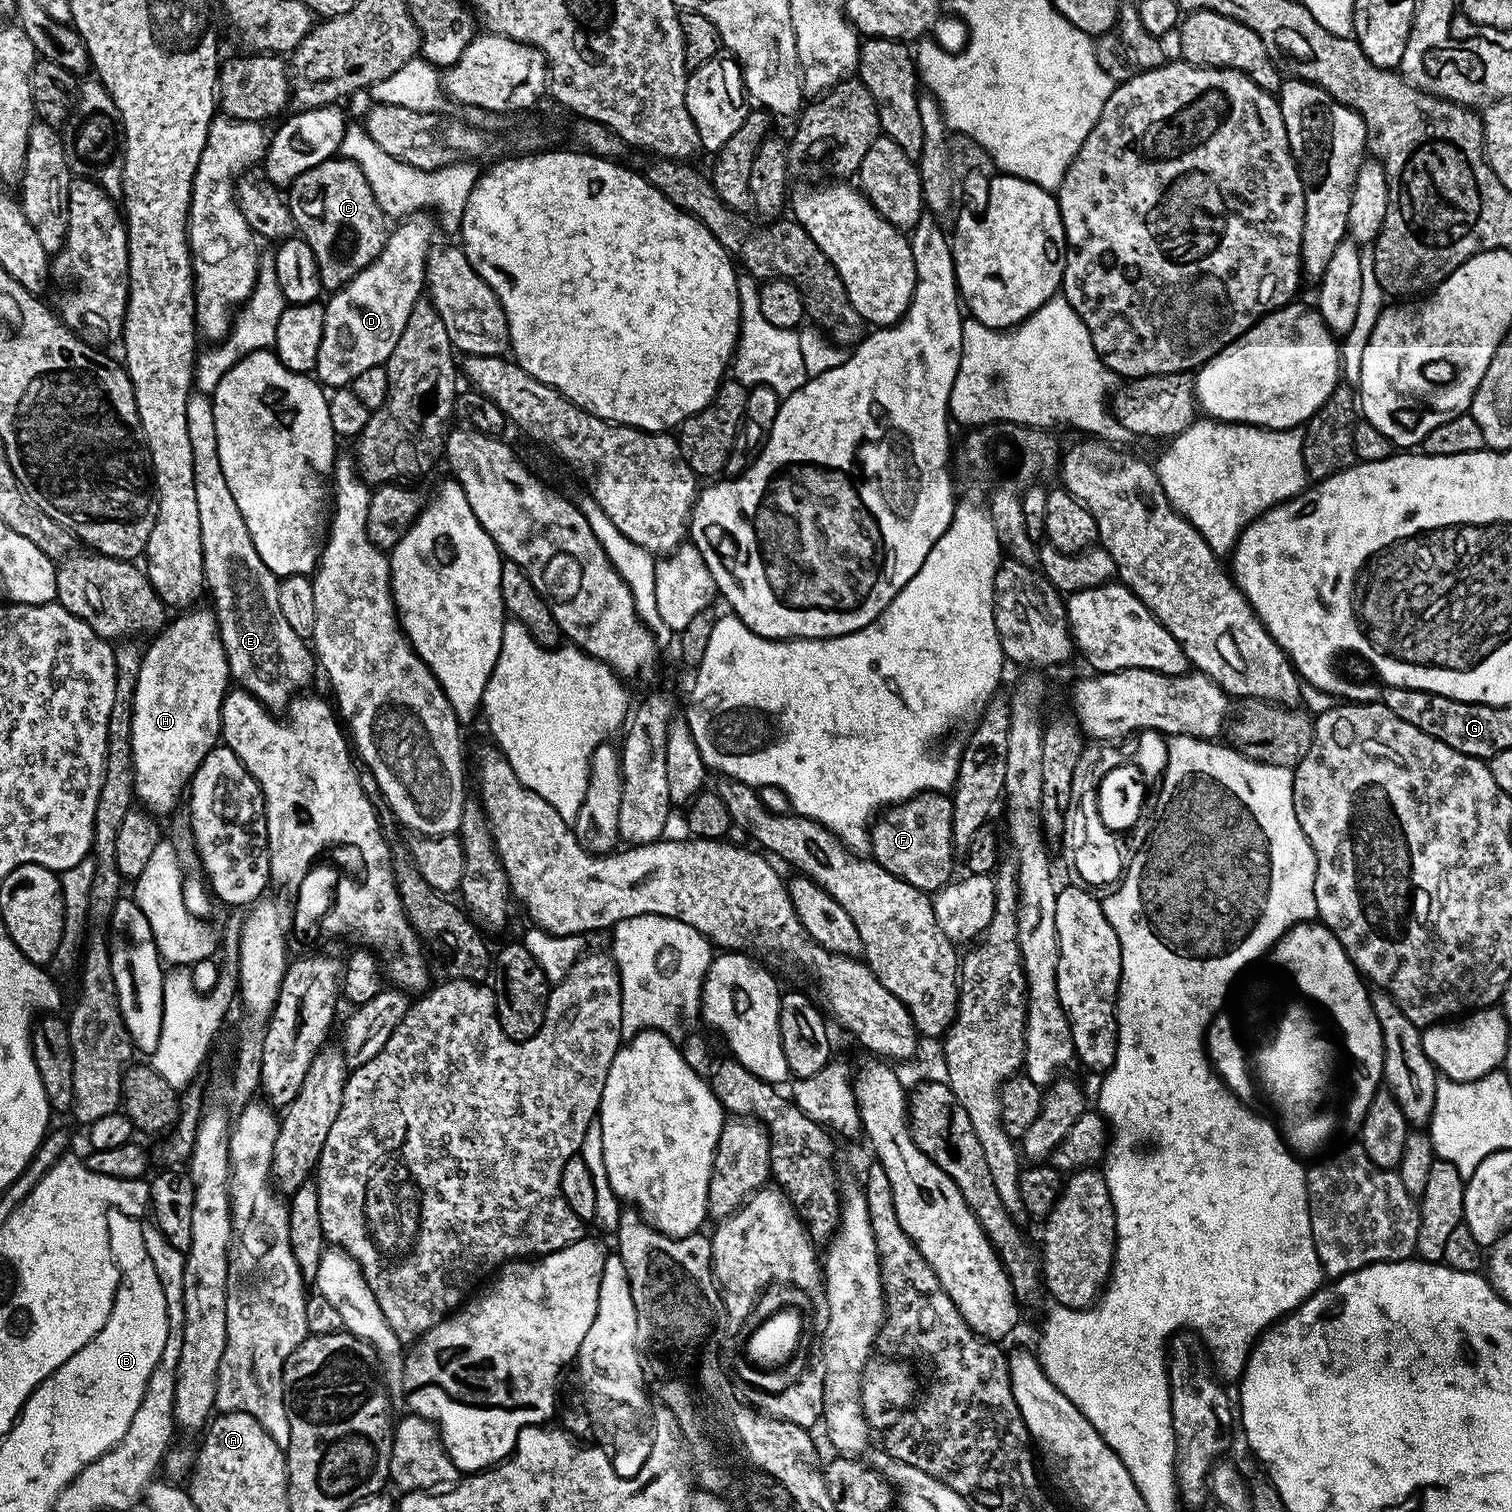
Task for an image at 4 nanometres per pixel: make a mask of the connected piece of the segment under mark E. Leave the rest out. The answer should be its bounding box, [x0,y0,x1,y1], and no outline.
[186,390,318,709]

